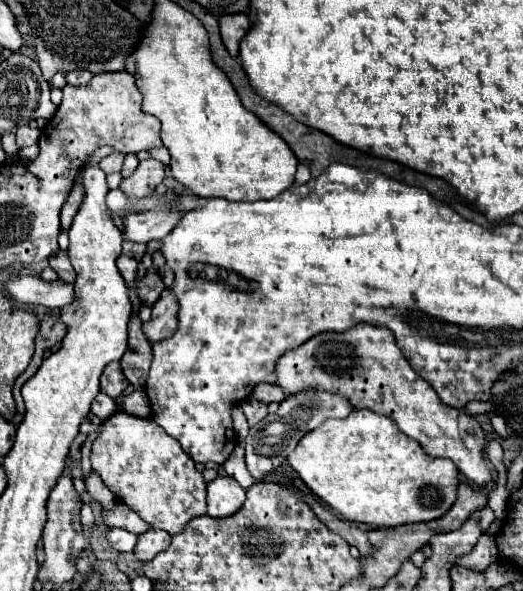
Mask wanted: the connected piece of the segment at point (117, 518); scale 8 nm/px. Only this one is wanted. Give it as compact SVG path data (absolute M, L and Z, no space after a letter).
M116 500L114 508L102 510L102 518L104 518L104 524L108 528L124 528L124 530L128 530L132 534L142 534L142 532L146 532L150 528L150 524L146 524L134 510L130 510L120 500Z

